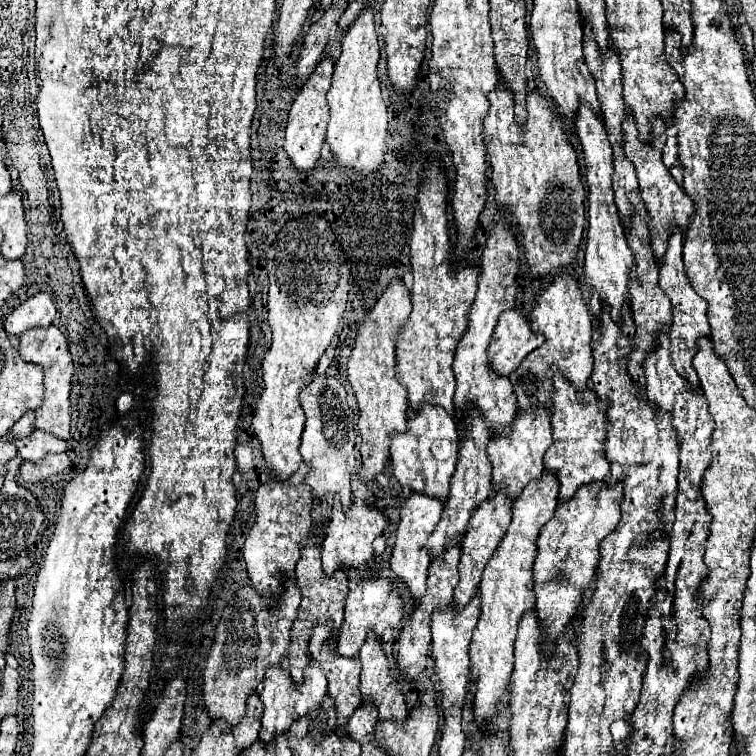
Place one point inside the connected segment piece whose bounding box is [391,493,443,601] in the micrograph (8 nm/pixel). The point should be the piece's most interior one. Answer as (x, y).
(419, 514)

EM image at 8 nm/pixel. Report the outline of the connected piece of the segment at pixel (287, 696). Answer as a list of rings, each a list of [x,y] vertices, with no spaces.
[[[309,661],[309,665],[305,667],[305,677],[303,677],[301,685],[291,681],[289,671],[287,671],[285,665],[281,665],[281,663],[269,665],[269,669],[265,671],[265,677],[261,681],[261,687],[259,687],[259,697],[261,697],[263,705],[265,705],[263,719],[261,719],[263,725],[261,725],[261,731],[259,731],[259,741],[269,743],[279,733],[289,731],[291,723],[295,719],[311,713],[313,709],[317,709],[325,695],[327,695],[327,679],[325,679],[325,673],[321,671],[321,667],[317,665],[317,661]]]

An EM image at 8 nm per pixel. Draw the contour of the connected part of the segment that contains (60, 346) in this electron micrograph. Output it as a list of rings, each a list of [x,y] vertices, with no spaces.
[[[51,325],[47,329],[35,327],[35,329],[25,331],[19,337],[19,353],[21,353],[23,361],[43,367],[43,373],[45,373],[45,399],[43,399],[43,405],[35,411],[35,415],[37,415],[35,427],[49,431],[61,439],[69,439],[69,421],[71,421],[69,395],[71,395],[71,377],[73,377],[75,367],[73,367],[67,339],[55,325]]]

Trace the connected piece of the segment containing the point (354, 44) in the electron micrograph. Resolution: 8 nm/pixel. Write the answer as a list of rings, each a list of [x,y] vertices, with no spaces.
[[[373,7],[363,9],[355,19],[355,23],[345,33],[341,41],[343,51],[335,63],[333,83],[331,89],[327,91],[327,103],[331,111],[327,127],[327,143],[331,145],[331,153],[337,157],[341,167],[365,173],[365,177],[371,177],[371,173],[381,169],[385,153],[385,135],[387,135],[387,107],[381,99],[381,87],[377,75],[381,53],[373,17],[375,17]]]

